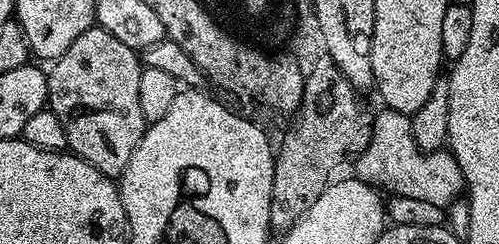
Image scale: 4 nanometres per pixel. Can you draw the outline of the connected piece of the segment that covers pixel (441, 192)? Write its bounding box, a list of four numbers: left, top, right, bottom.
[354,108,466,208]

